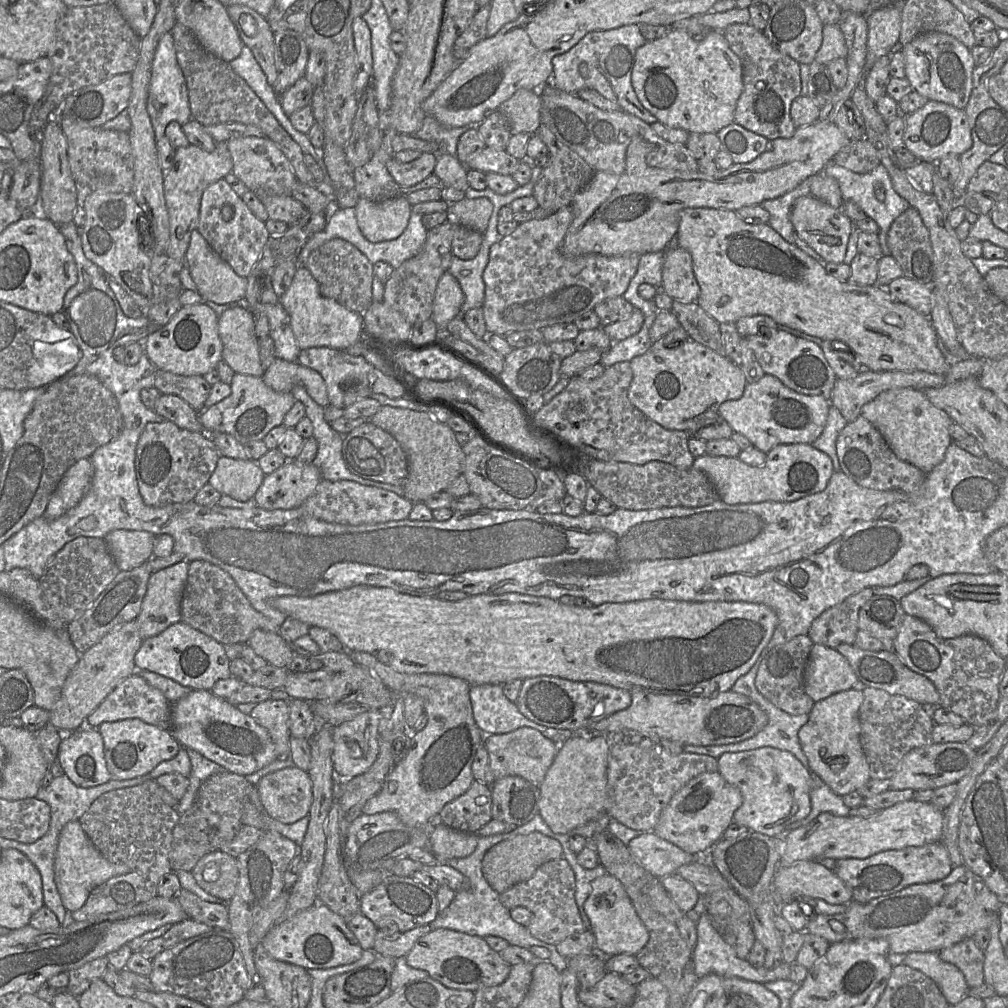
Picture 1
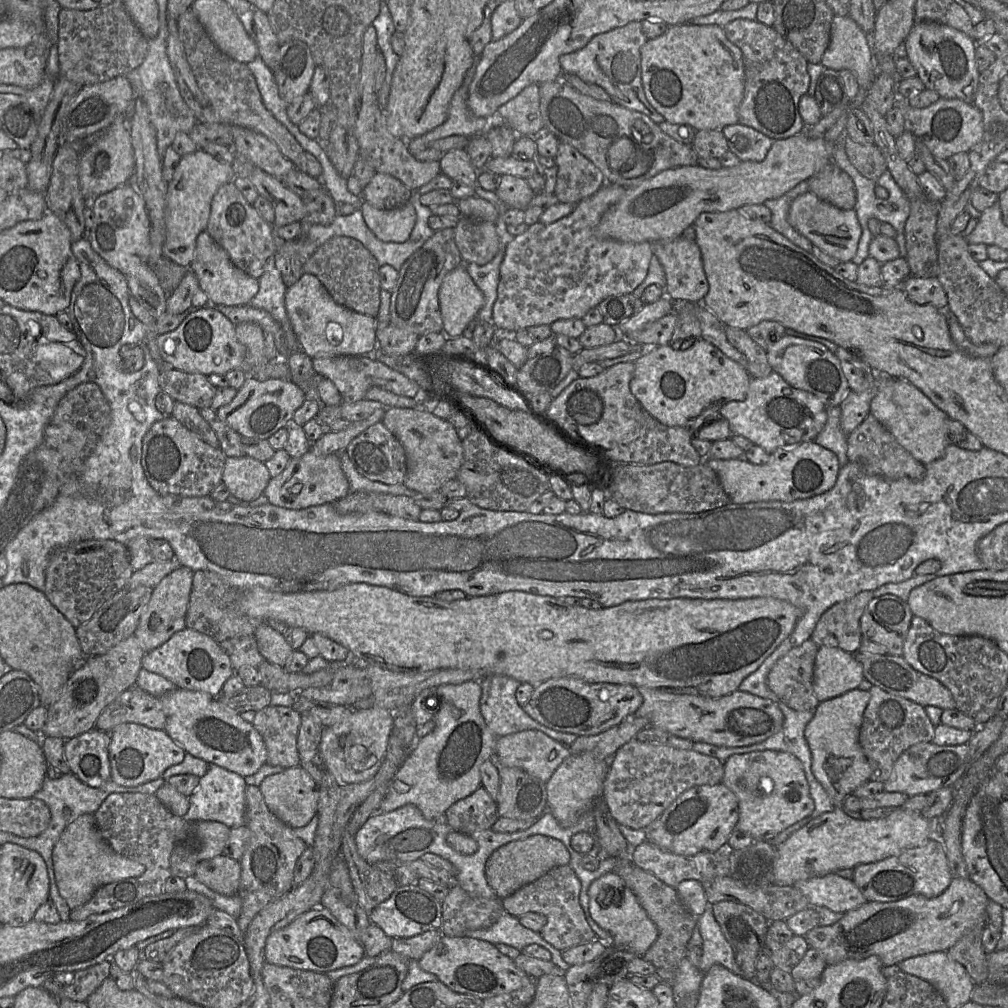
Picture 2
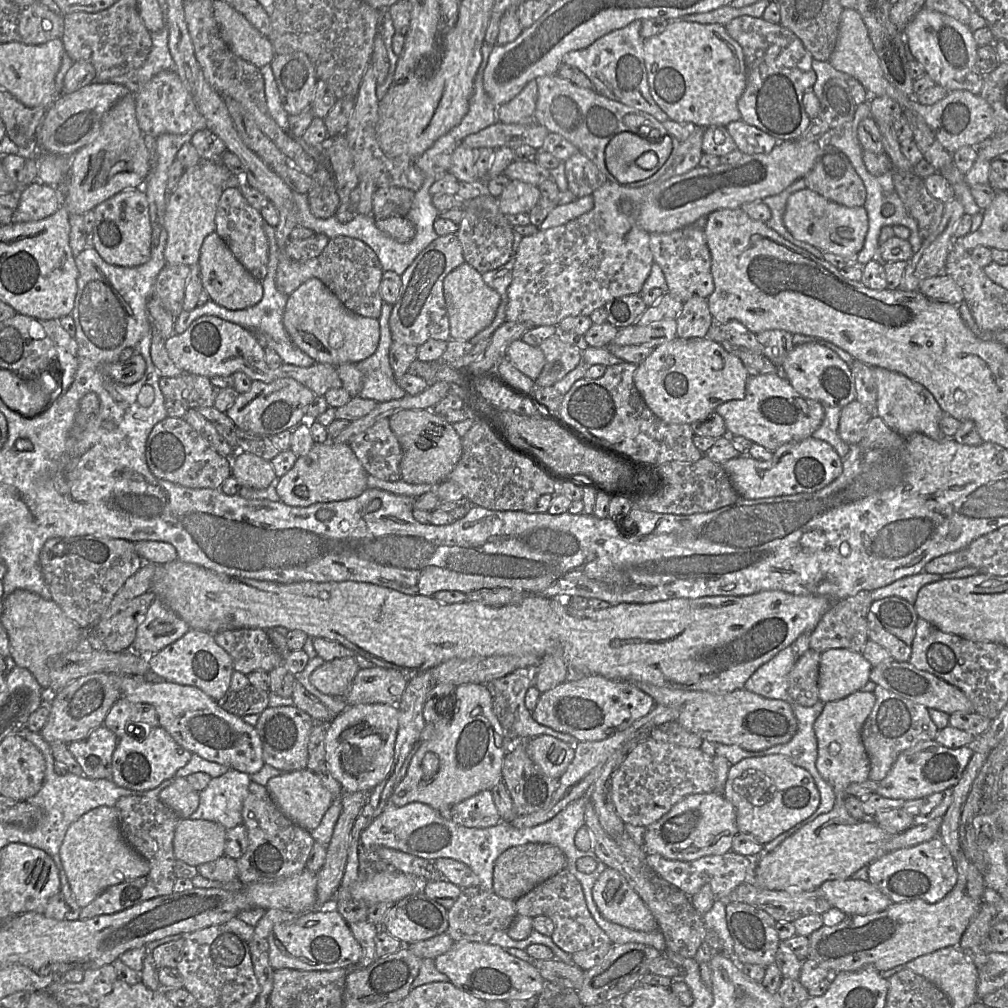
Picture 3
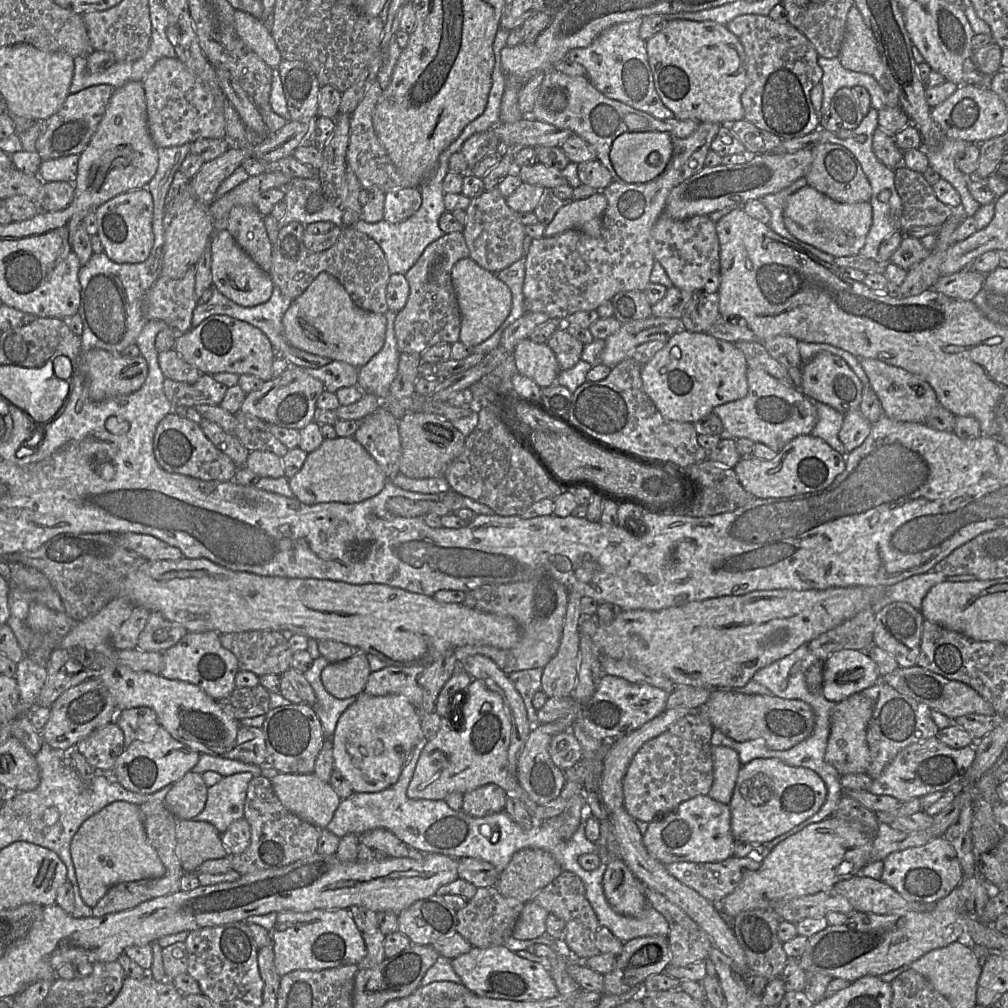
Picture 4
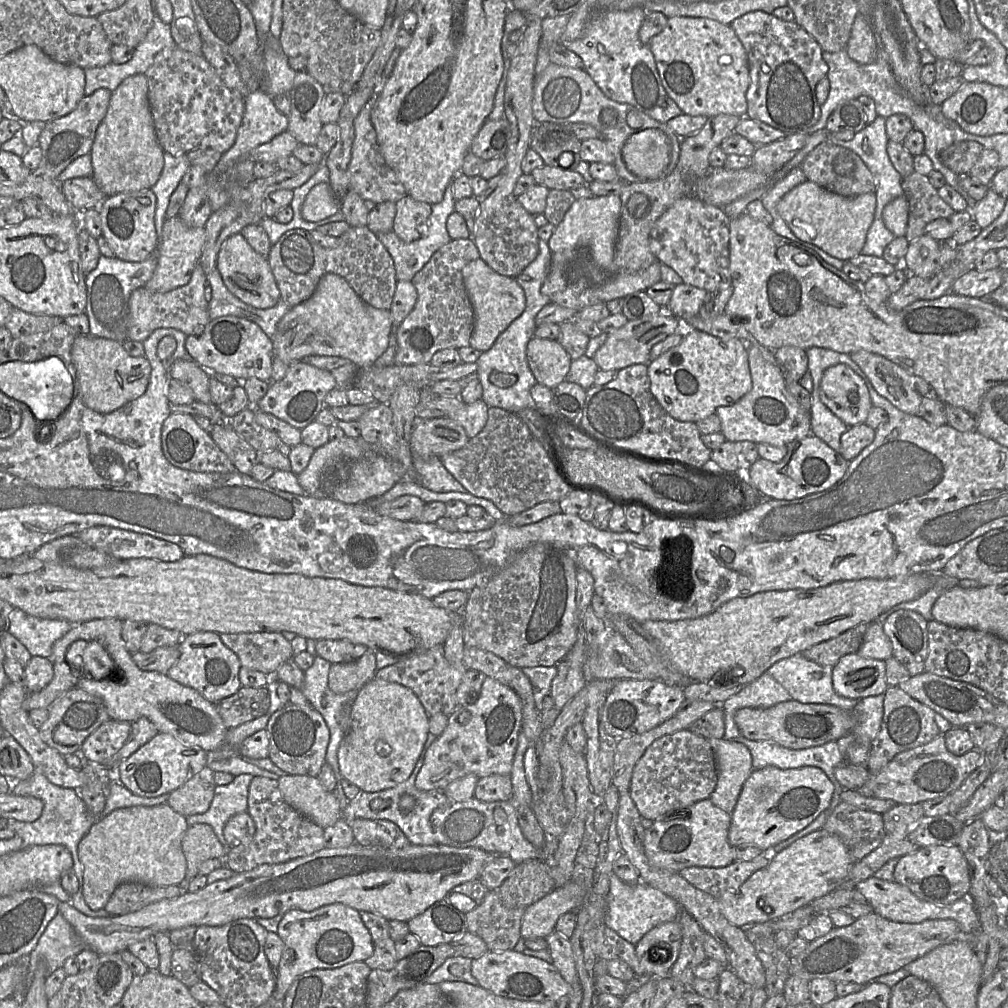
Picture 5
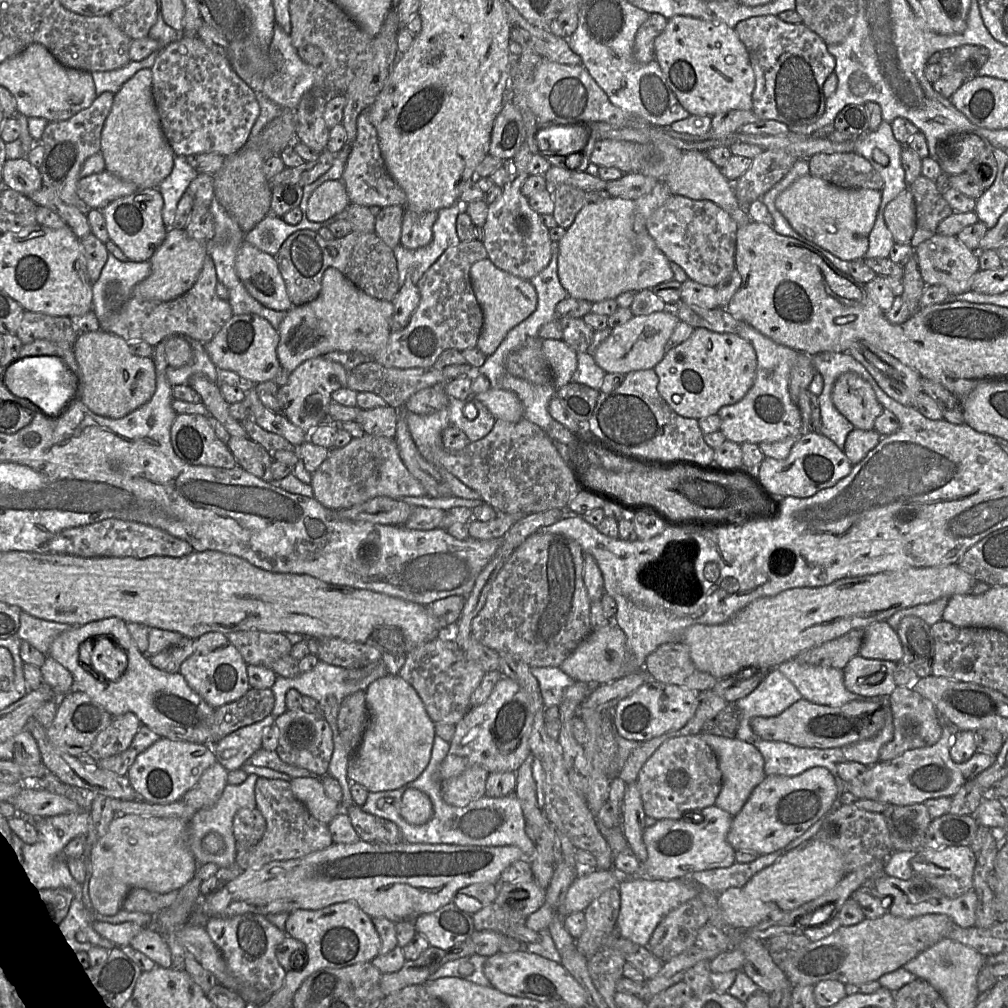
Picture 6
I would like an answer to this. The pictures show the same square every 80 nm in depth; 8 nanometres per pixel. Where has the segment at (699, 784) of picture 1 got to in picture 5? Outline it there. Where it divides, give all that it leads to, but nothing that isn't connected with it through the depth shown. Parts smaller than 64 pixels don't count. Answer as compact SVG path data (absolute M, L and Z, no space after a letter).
M708 799L700 800L688 808L656 820L644 832L644 850L649 863L662 870L678 873L688 867L725 867L735 861L735 848L728 841L731 814L715 806Z

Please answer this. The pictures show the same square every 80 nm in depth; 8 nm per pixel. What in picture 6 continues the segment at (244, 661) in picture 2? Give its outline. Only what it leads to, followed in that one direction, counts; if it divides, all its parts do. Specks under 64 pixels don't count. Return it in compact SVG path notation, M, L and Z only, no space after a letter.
M236 631L225 635L247 665L271 668L278 658L290 654L292 647L283 633Z

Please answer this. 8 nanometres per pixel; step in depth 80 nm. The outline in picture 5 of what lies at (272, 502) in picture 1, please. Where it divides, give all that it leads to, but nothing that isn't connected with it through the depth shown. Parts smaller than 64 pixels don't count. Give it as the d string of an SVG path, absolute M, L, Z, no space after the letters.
M344 436L339 440L329 441L316 449L305 470L297 476L298 482L305 490L306 495L313 496L316 494L321 486L323 473L342 459L353 461L353 465L347 480L336 486L331 492L331 496L328 496L333 500L344 504L361 504L382 496L400 481L400 473L397 472L397 461L391 461L376 453L360 437L350 438Z

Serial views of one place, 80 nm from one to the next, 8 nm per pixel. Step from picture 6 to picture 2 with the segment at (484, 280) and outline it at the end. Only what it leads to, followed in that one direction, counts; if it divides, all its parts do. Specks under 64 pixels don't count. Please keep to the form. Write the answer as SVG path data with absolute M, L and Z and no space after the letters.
M463 265L443 278L438 298L443 321L442 333L446 337L464 335L485 302L482 291Z

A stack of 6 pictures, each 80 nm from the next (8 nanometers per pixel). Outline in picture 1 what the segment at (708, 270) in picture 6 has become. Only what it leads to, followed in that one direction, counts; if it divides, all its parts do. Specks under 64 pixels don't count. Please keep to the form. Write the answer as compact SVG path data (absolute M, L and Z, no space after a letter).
M676 245L665 250L661 290L682 303L697 301L700 287L693 272L691 254Z

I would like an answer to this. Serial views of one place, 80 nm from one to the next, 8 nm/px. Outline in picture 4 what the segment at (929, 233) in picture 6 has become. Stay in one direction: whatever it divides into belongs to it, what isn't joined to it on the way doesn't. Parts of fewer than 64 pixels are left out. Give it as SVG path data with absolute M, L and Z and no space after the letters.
M901 166L895 170L894 183L902 202L903 237L912 227L940 227L955 211L936 197L920 172Z

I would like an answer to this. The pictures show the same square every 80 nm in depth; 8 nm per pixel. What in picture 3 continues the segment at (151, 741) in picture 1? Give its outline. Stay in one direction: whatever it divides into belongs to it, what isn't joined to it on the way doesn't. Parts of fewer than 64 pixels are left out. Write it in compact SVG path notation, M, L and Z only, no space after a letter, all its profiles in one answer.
M161 725L147 728L141 737L131 735L137 727L139 726L132 726L129 734L119 738L112 757L111 778L120 787L138 791L151 790L159 786L164 780L173 778L176 772L189 762L192 752L178 744Z

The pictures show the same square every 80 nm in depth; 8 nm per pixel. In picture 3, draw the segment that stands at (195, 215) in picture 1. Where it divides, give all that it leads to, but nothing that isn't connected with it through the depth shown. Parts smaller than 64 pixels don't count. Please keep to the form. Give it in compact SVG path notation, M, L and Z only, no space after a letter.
M202 159L196 166L185 170L176 189L167 197L164 216L167 231L164 257L167 264L191 267L199 262L203 241L216 228L215 217L223 184L232 175L219 160Z

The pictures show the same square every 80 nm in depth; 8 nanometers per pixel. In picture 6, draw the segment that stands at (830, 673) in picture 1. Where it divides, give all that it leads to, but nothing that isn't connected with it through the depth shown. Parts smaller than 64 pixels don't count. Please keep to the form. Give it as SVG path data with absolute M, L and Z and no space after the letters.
M856 655L843 669L844 685L850 692L867 698L888 698L897 687L893 677L896 666L893 661Z

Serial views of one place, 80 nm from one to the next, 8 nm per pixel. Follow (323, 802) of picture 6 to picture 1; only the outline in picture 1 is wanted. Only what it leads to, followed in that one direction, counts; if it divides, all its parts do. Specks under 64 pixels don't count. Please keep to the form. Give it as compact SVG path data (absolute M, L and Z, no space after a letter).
M285 768L264 776L255 787L263 811L274 820L292 824L308 816L313 784L307 771Z

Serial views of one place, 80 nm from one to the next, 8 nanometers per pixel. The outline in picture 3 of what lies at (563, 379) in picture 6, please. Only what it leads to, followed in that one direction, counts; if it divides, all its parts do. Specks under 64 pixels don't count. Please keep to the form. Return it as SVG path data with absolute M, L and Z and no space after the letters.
M521 339L513 341L506 352L506 358L523 374L536 380L544 365L545 356L539 347L531 346Z

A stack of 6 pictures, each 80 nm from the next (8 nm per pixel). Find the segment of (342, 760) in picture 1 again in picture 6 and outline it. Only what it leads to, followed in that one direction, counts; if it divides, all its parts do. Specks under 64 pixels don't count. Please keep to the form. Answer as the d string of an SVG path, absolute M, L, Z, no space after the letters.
M387 673L374 680L365 690L365 701L369 714L368 725L357 750L350 755L347 777L369 792L396 790L414 781L428 766L436 735L435 723L429 717L416 690L398 674Z

